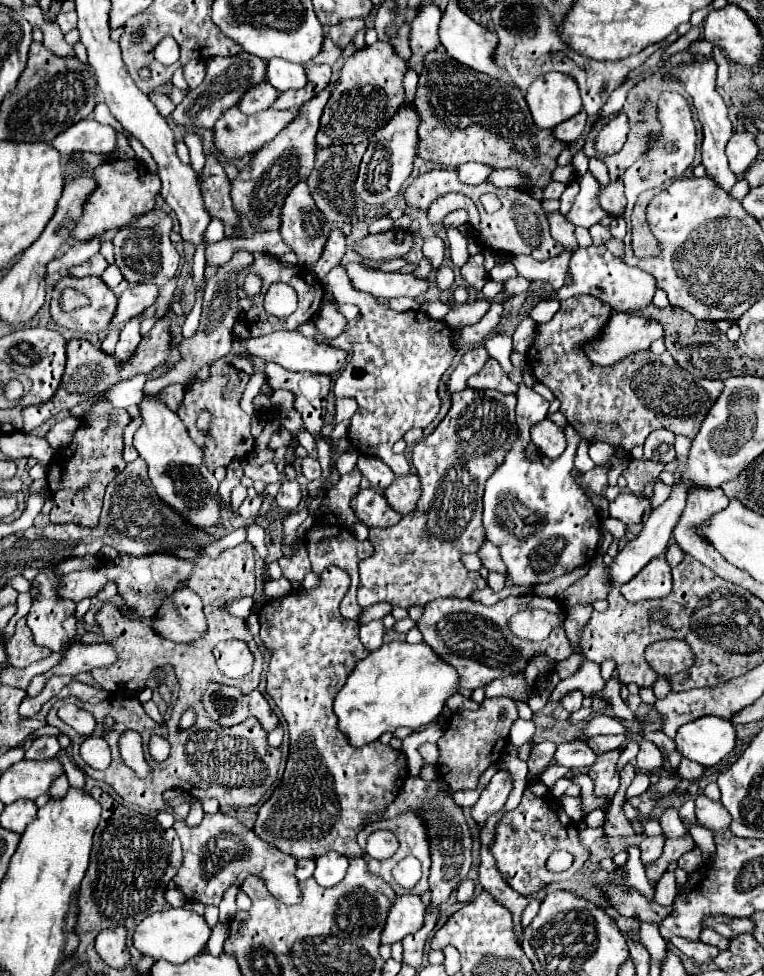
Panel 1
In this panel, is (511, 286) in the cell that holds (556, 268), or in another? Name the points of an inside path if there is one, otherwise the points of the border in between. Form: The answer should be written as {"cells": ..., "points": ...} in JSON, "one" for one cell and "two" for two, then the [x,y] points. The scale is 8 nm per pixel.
{"cells":"two","points":[[516,274],[519,276],[524,276],[524,278],[528,278],[529,280],[533,280],[535,283]]}

